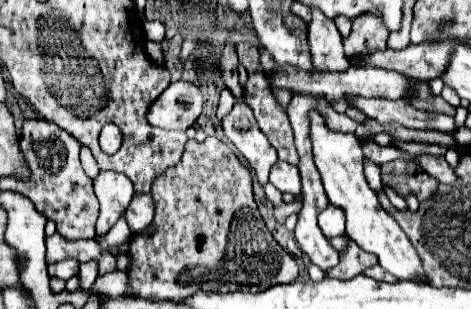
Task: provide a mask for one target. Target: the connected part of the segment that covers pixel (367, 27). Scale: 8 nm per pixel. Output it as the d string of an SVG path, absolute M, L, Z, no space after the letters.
M376 16L356 18L356 22L352 24L352 34L344 40L346 58L354 66L360 66L358 62L354 62L354 58L376 52L376 50L384 50L386 38L388 38L388 30L382 26L380 18Z

